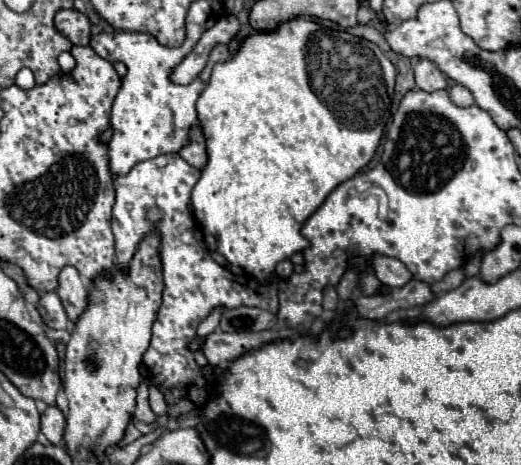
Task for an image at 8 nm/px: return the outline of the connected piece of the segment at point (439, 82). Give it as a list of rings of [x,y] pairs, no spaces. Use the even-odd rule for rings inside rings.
[[[412,62],[414,64],[414,78],[416,78],[416,88],[424,92],[436,92],[436,90],[446,90],[448,88],[448,78],[432,66],[432,62]]]

